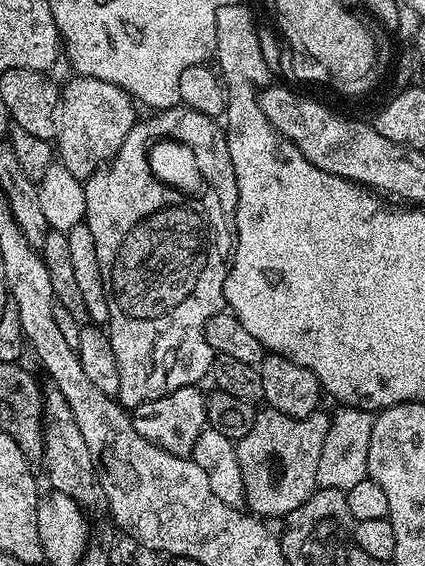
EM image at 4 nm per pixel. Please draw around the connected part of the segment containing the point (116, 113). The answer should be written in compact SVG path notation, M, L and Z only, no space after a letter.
M72 75L60 91L58 128L54 138L58 161L70 175L87 179L105 168L115 157L130 129L138 120L134 98L122 87L102 79Z

